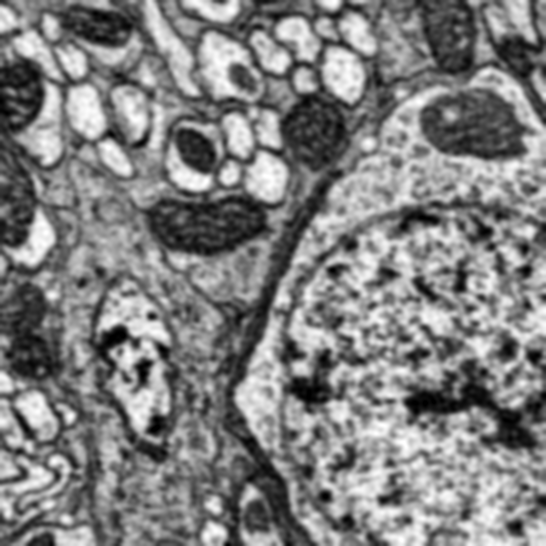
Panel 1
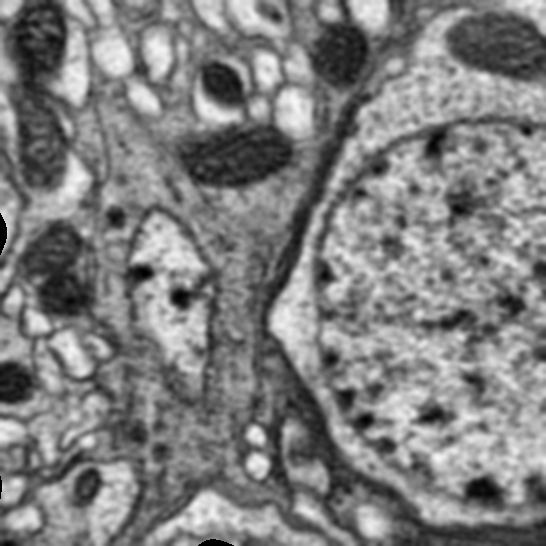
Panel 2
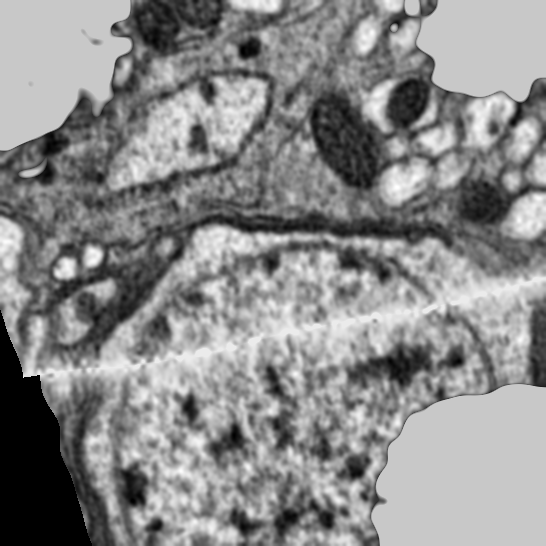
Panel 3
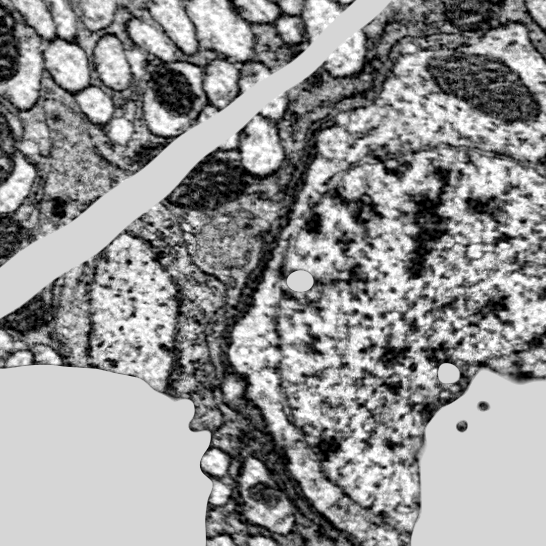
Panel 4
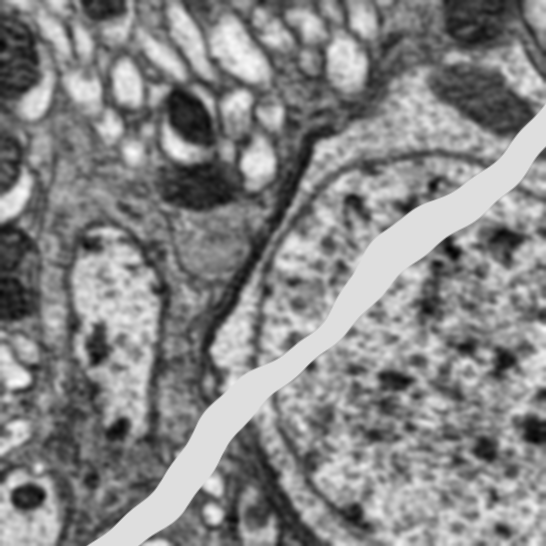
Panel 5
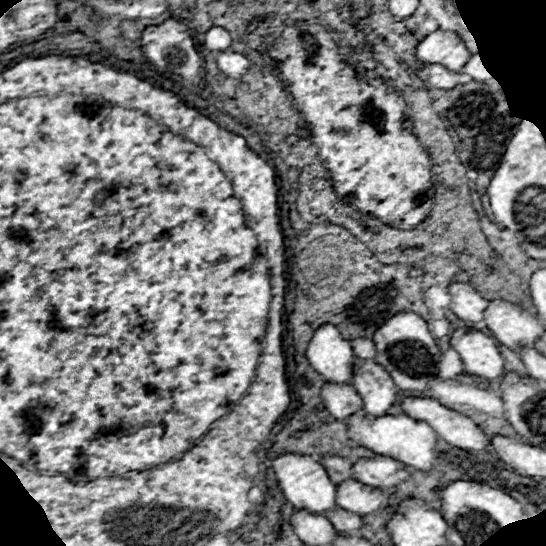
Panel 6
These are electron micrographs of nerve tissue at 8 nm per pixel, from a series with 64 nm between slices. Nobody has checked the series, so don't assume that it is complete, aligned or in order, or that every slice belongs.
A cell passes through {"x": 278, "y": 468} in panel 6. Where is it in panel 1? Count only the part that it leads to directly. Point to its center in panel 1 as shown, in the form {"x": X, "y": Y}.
{"x": 343, "y": 73}

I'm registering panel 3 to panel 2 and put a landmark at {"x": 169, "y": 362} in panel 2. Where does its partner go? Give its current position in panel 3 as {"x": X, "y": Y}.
{"x": 133, "y": 148}

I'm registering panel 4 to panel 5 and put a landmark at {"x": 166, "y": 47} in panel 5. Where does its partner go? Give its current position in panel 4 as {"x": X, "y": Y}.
{"x": 152, "y": 30}

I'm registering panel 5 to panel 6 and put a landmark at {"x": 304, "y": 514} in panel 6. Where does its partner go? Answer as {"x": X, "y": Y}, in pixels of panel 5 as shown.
{"x": 364, "y": 44}

